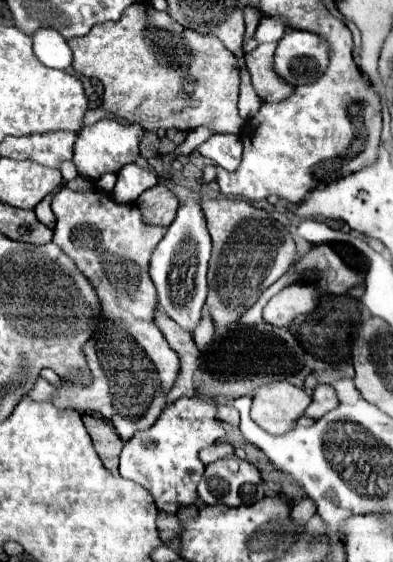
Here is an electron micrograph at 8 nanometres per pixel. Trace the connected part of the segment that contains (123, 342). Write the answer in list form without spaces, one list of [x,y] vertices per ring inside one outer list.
[[[96,189],[87,192],[72,192],[72,190],[60,190],[54,194],[46,196],[36,212],[36,218],[48,226],[54,228],[54,242],[66,252],[76,266],[90,278],[94,284],[100,302],[102,302],[102,322],[94,338],[86,344],[84,352],[88,356],[88,366],[92,372],[92,384],[86,388],[80,388],[78,392],[78,412],[98,412],[100,416],[108,418],[118,436],[126,442],[134,436],[138,430],[148,430],[150,426],[156,424],[160,418],[162,410],[168,406],[168,392],[176,384],[176,378],[180,374],[180,358],[176,352],[170,348],[166,342],[164,334],[156,328],[154,324],[154,313],[157,303],[157,292],[155,286],[148,276],[148,260],[150,252],[156,248],[158,240],[166,234],[166,226],[150,226],[142,220],[140,208],[136,204],[116,204],[110,200],[106,192]]]

